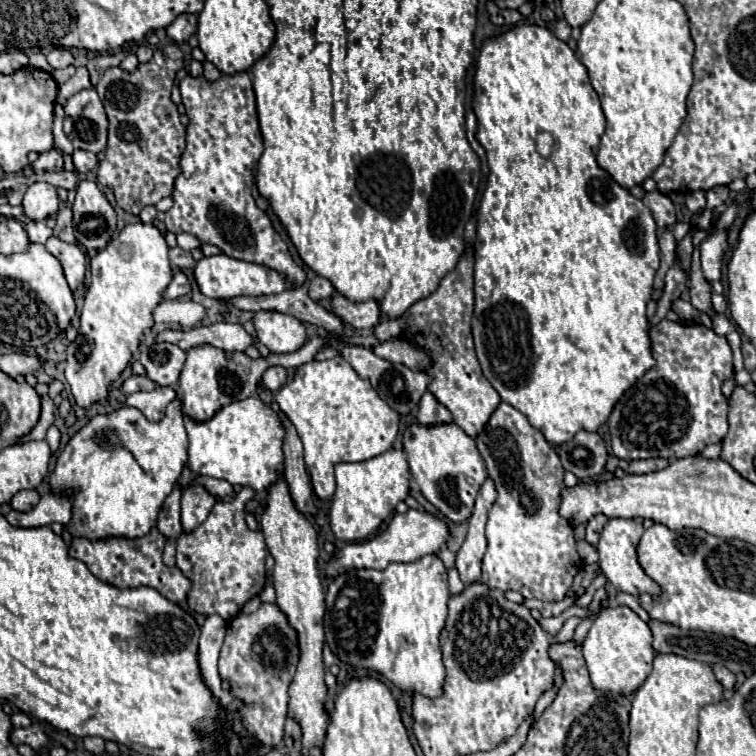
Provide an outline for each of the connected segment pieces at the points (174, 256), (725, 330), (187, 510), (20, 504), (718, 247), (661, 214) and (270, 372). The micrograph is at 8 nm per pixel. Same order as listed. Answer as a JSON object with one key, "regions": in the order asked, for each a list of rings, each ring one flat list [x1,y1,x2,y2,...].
{"regions":[[[173,247,173,249,169,251,169,259,171,259,173,265,177,265,177,267,181,267,181,269,187,269,187,267,193,267,193,265,195,265,191,253,185,251,185,249,181,249,181,247]],[[717,313,712,322,713,330,720,336,727,336,735,330,734,323,725,314]],[[191,483,189,487,185,487,183,499,181,499,183,529,191,531,199,523,203,523,213,505,215,505,215,497,209,491,205,491,205,487,201,487,197,483]],[[21,491,21,493,17,493,17,495,13,497,11,507,13,507,15,511,25,513,25,511,31,511,37,503,39,503,39,493,37,493,37,491]],[[717,233,701,243,701,267,709,283,721,279,721,257,727,247,727,233]],[[651,191,643,197,643,203,645,203,645,207,649,207,659,229,669,229,675,225,677,213,675,213,675,207,667,195,663,195,659,191]],[[271,367,265,371,265,375,261,377,261,387,265,387,267,391,277,391,287,379,287,371,283,367]]]}

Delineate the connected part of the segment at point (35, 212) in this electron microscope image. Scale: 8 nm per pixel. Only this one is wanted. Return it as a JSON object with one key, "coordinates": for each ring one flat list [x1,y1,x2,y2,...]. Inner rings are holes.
{"coordinates":[[45,181,33,183,23,199,23,209,25,215,33,221,45,221,47,217,55,215,59,207,59,197,57,189]]}

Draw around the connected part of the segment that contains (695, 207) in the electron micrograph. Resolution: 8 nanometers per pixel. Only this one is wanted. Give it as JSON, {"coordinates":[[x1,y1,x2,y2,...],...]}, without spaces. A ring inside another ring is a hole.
{"coordinates":[[693,191,693,193,689,193,687,195,687,199,685,199,685,205,687,205,687,209,691,211,691,213,697,213,697,211,701,211,703,207,705,207,705,193,703,191]]}

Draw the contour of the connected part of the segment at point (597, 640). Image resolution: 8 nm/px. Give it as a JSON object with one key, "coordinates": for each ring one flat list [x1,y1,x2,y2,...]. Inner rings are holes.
{"coordinates":[[629,607,603,609,593,621,581,649,593,687,611,695,633,695,653,671,655,651,651,647,651,631]]}

